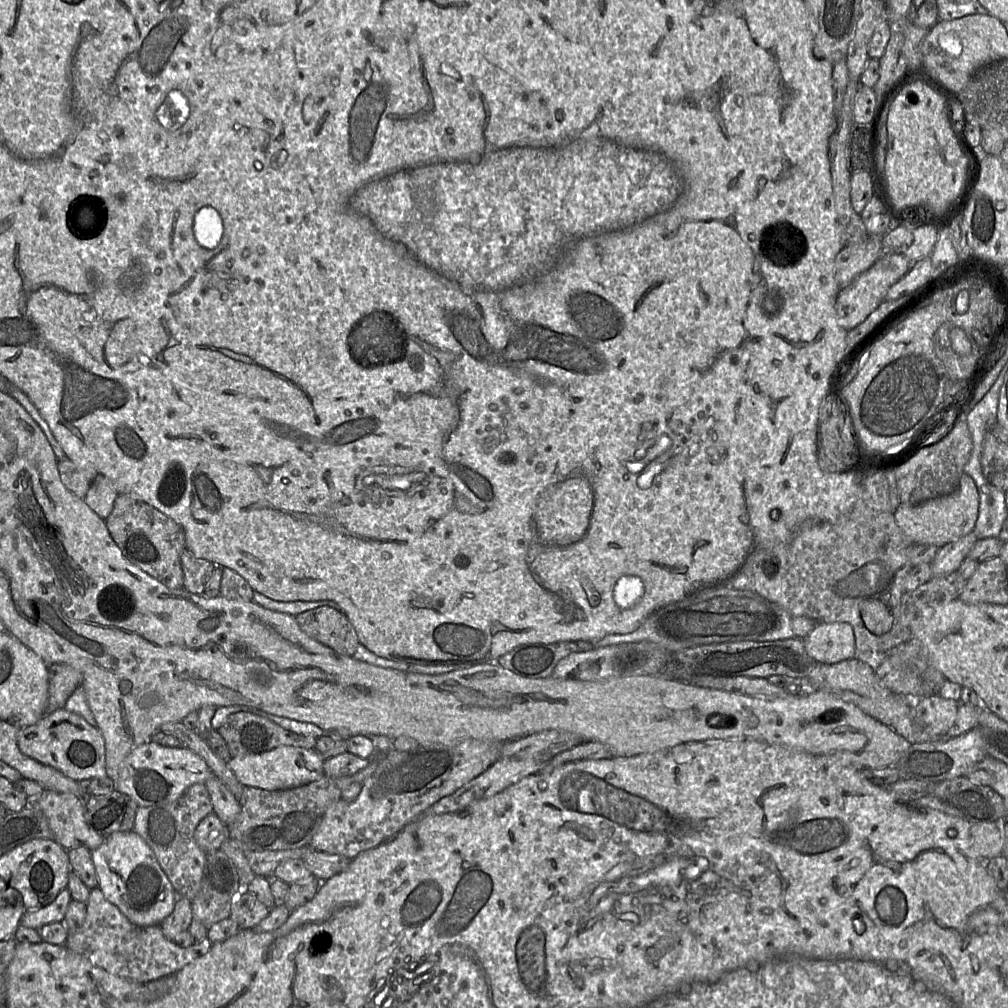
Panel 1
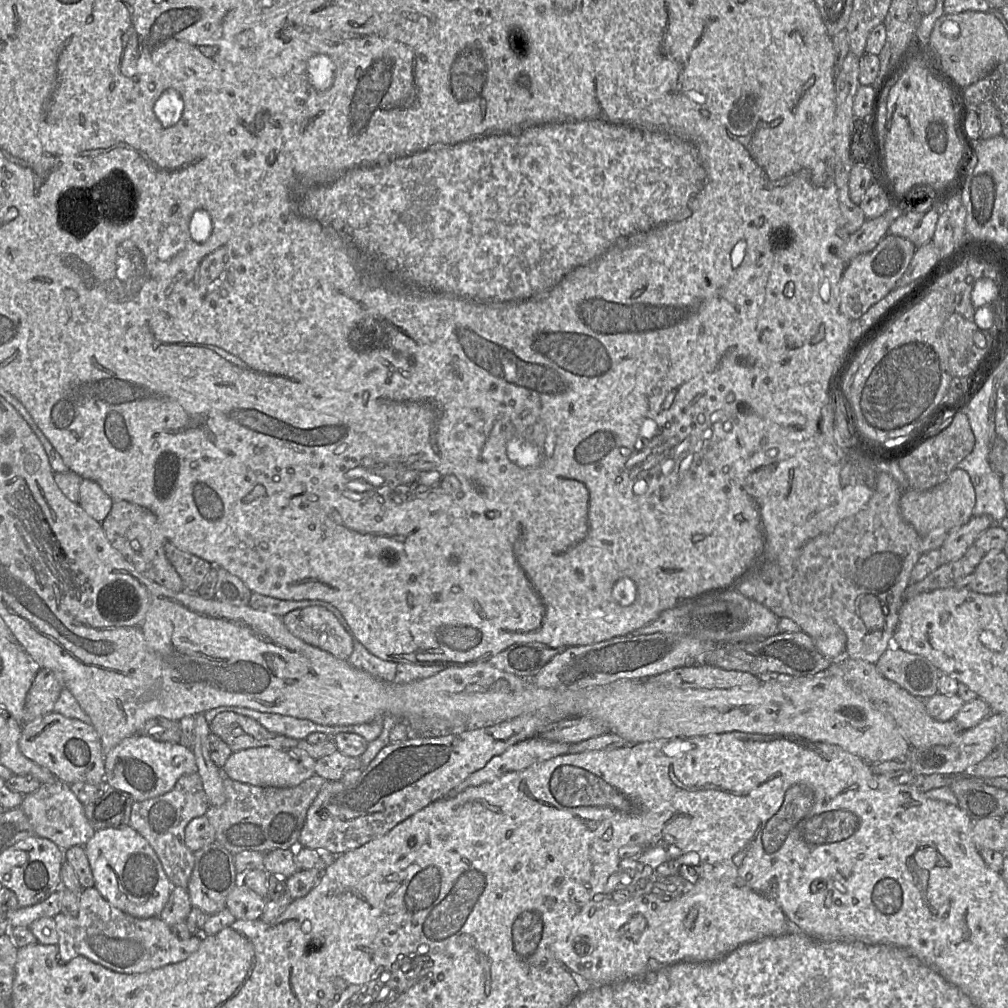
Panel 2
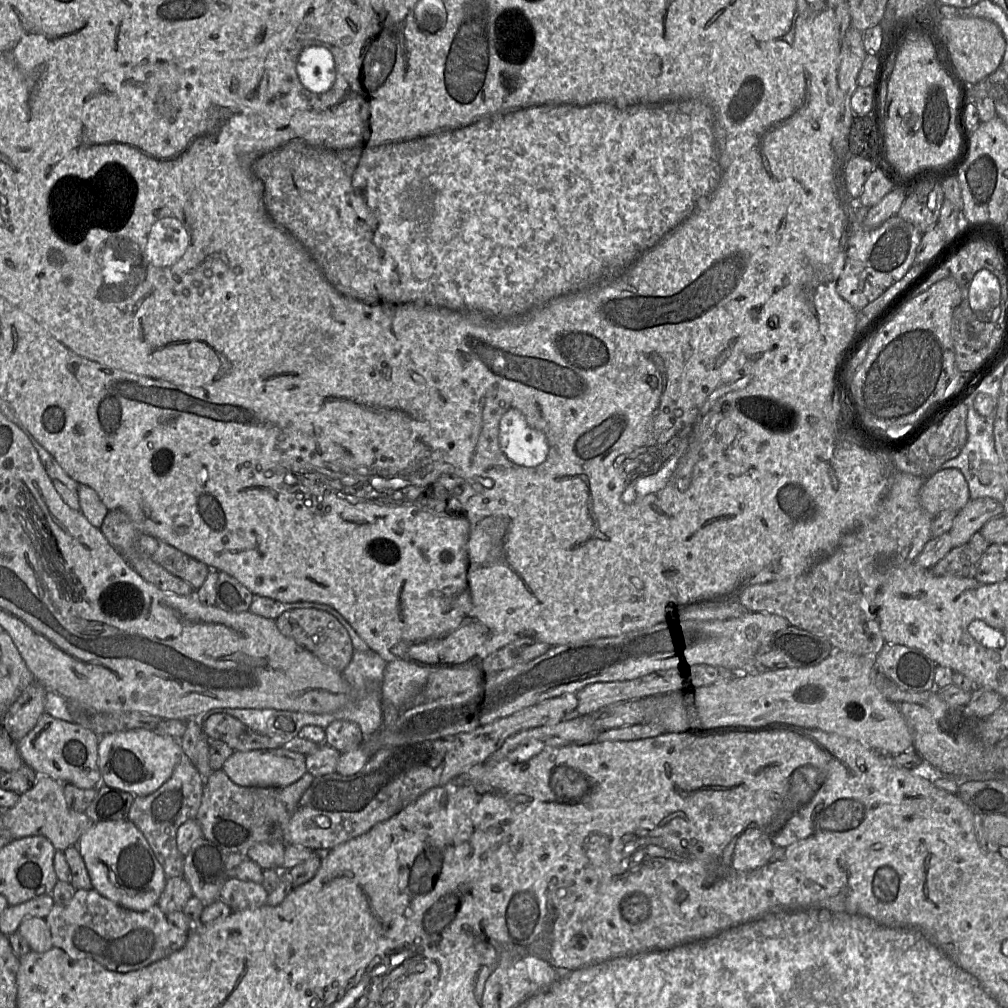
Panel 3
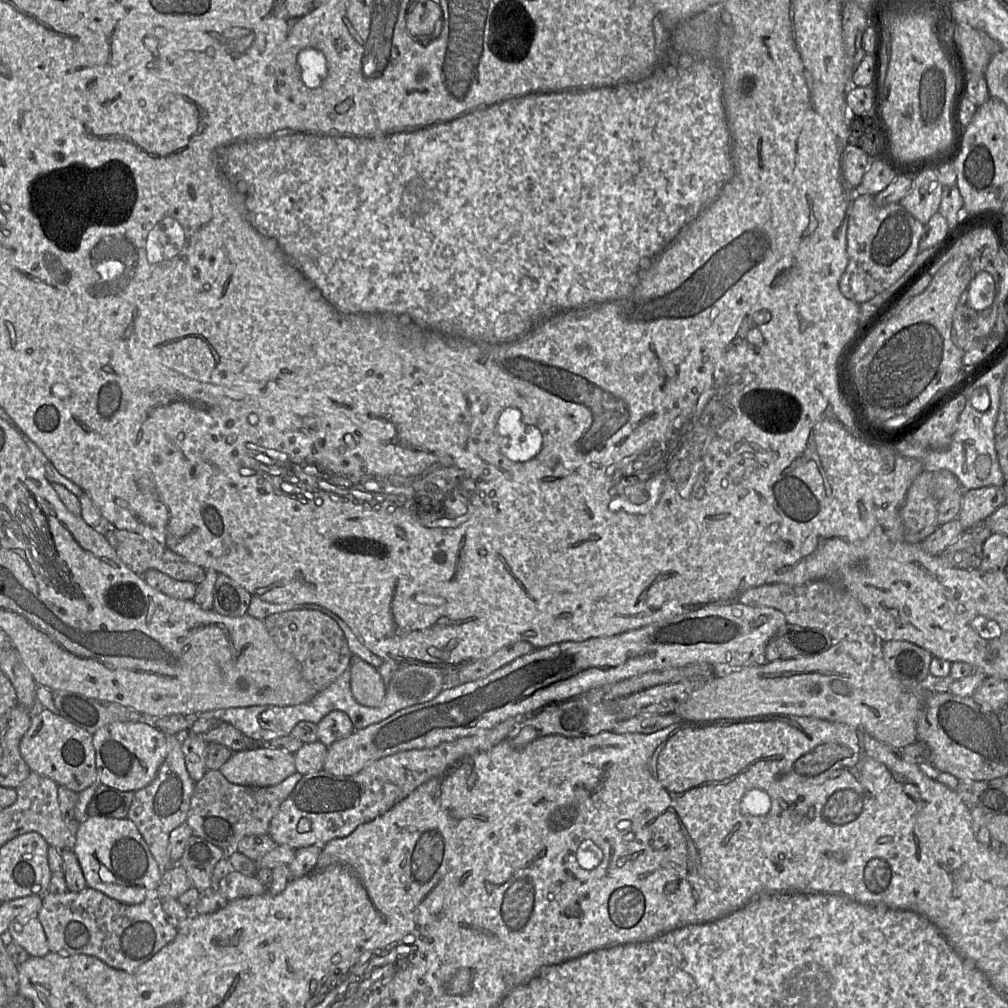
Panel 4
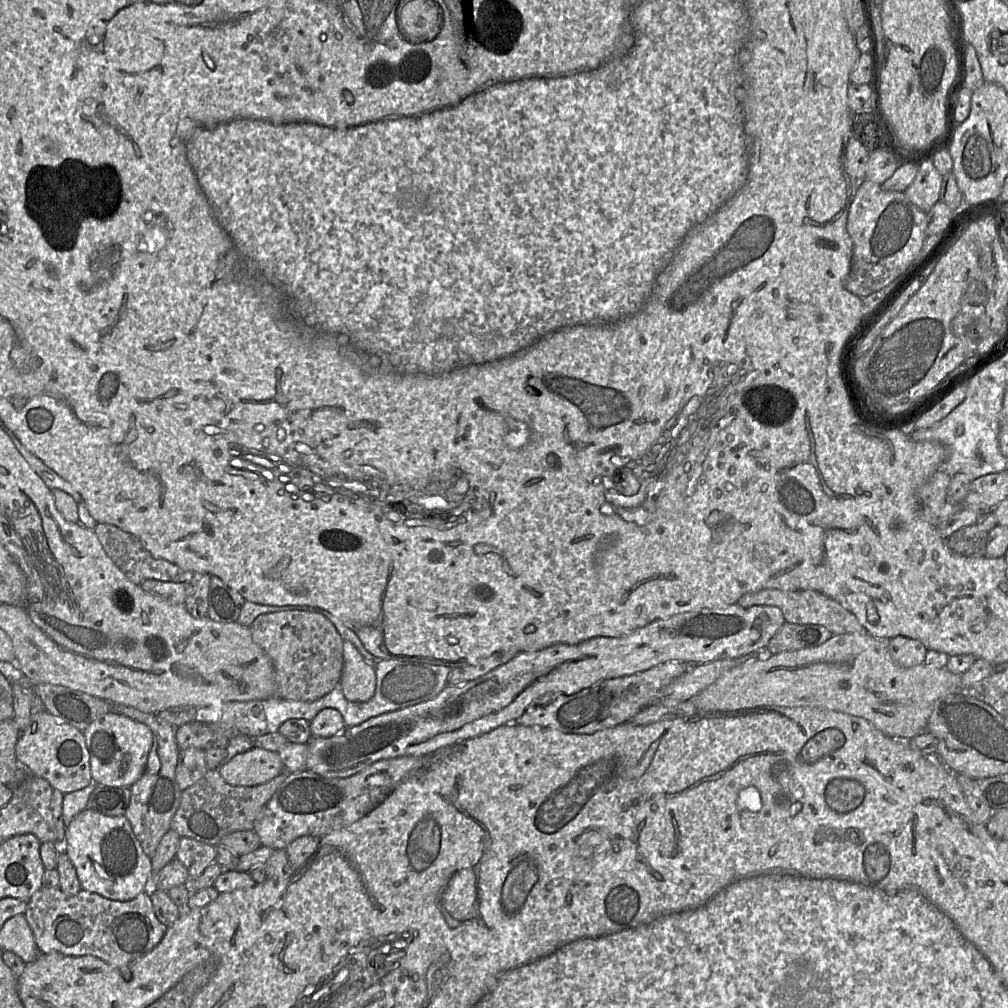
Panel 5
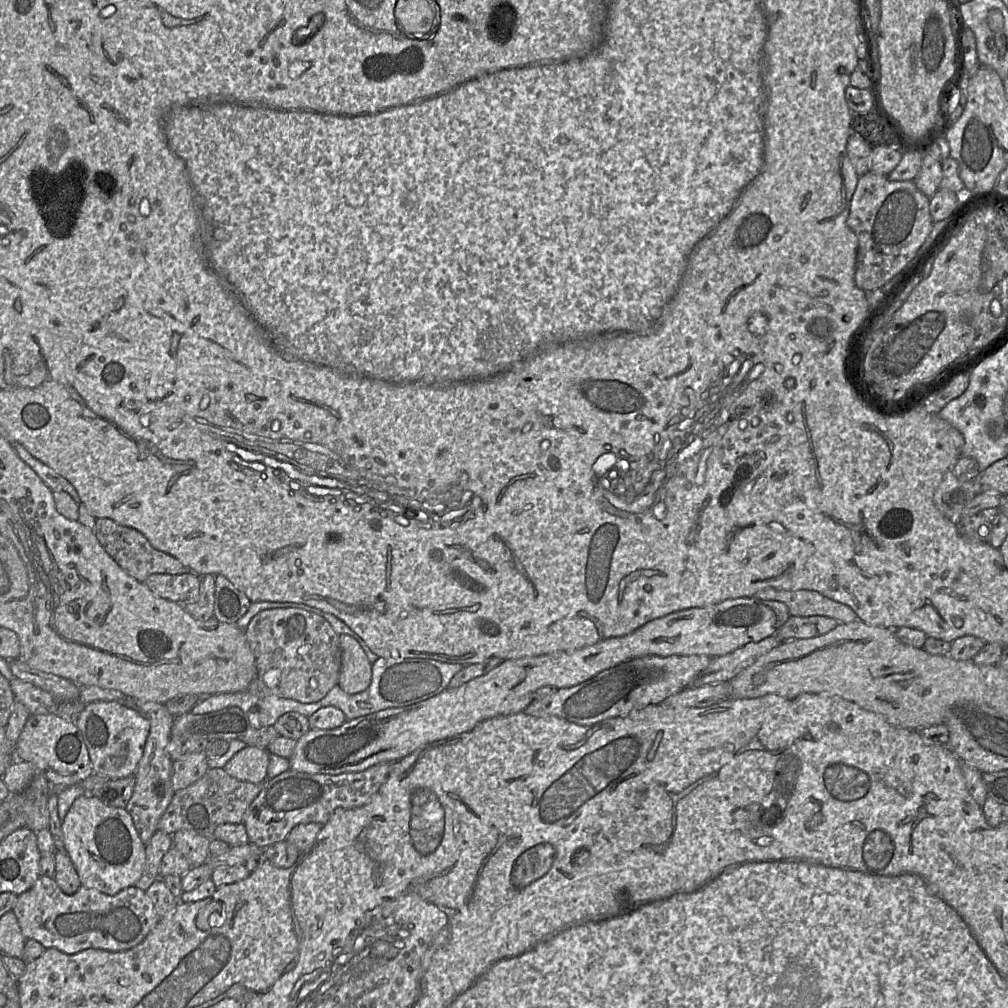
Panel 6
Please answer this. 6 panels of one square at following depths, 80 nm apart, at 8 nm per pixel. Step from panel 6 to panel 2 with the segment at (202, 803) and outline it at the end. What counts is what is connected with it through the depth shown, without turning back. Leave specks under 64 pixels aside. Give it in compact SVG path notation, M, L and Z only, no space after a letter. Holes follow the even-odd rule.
M315 774L295 787L262 787L224 776L226 801L221 806L210 805L205 814L215 830L215 842L234 855L246 850L264 854L275 849L295 852L307 811L326 782Z

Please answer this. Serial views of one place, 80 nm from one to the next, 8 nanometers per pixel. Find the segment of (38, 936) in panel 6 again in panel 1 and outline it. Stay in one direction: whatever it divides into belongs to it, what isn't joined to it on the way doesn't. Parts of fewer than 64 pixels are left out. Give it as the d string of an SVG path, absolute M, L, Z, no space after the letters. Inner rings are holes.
M97 888L90 890L86 902L83 926L76 932L68 931L65 946L107 972L130 981L146 984L163 976L174 975L187 964L205 955L214 943L207 937L182 948L163 934L161 925L141 927L131 923Z

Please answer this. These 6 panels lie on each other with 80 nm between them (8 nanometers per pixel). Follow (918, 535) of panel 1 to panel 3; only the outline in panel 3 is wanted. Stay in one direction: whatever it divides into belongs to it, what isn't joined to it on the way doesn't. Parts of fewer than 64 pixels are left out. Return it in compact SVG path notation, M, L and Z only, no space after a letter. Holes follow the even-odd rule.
M945 468L925 478L919 499L922 507L935 517L944 510L958 513L971 498L962 472Z

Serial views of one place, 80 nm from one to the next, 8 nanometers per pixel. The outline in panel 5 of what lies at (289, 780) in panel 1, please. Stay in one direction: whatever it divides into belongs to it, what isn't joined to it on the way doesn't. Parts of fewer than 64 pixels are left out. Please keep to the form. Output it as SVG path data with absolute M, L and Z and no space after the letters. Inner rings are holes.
M255 746L238 753L218 770L231 785L256 786L280 775L284 770L284 764L277 751Z

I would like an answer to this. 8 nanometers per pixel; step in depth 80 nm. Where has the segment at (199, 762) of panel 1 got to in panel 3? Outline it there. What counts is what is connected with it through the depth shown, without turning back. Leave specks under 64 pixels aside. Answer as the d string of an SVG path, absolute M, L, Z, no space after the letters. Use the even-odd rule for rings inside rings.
M133 729L100 736L98 767L106 786L146 796L157 790L172 775L175 766L186 756L180 741L154 730Z

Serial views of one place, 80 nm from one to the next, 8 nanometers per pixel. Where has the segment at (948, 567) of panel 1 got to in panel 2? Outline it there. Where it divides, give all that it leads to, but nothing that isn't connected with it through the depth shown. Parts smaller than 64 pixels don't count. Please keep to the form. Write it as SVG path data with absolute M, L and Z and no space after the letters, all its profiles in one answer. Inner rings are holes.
M973 515L967 523L948 532L939 548L943 564L961 559L975 540L993 524L993 519L987 515Z

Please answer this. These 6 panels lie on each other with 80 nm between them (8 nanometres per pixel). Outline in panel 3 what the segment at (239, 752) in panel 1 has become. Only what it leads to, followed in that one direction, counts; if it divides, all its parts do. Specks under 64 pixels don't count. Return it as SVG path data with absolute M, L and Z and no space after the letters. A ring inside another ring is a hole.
M218 713L206 720L198 720L208 738L225 742L234 751L283 748L281 737L269 737L255 732L237 718Z

